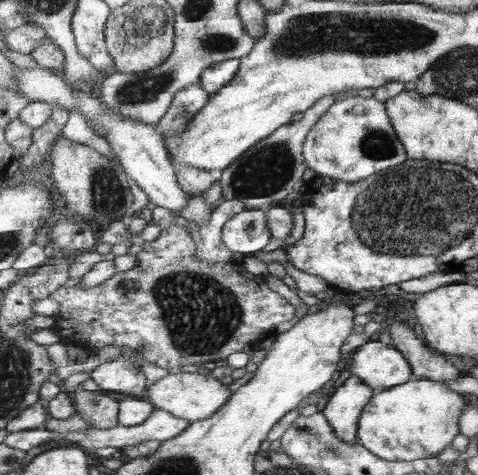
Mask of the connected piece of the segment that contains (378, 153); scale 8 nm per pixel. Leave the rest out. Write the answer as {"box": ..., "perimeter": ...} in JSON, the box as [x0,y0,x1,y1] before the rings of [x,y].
{"box":[304,95,409,183],"perimeter":[[[374,95],[369,98],[349,96],[334,103],[307,136],[304,156],[316,175],[345,183],[362,182],[409,159],[387,111],[386,102]]]}

